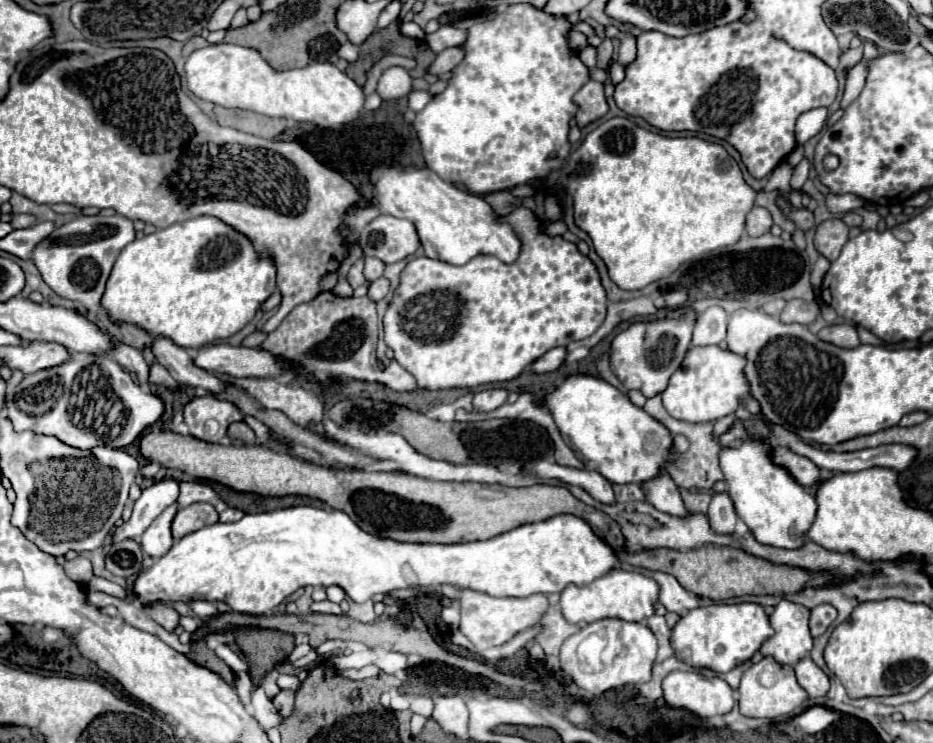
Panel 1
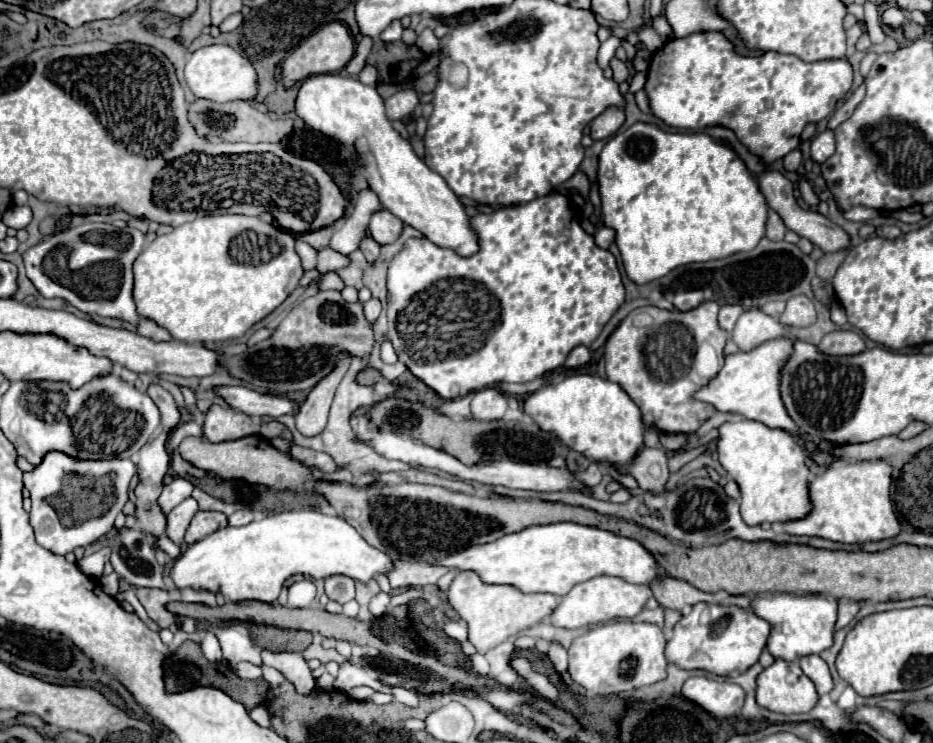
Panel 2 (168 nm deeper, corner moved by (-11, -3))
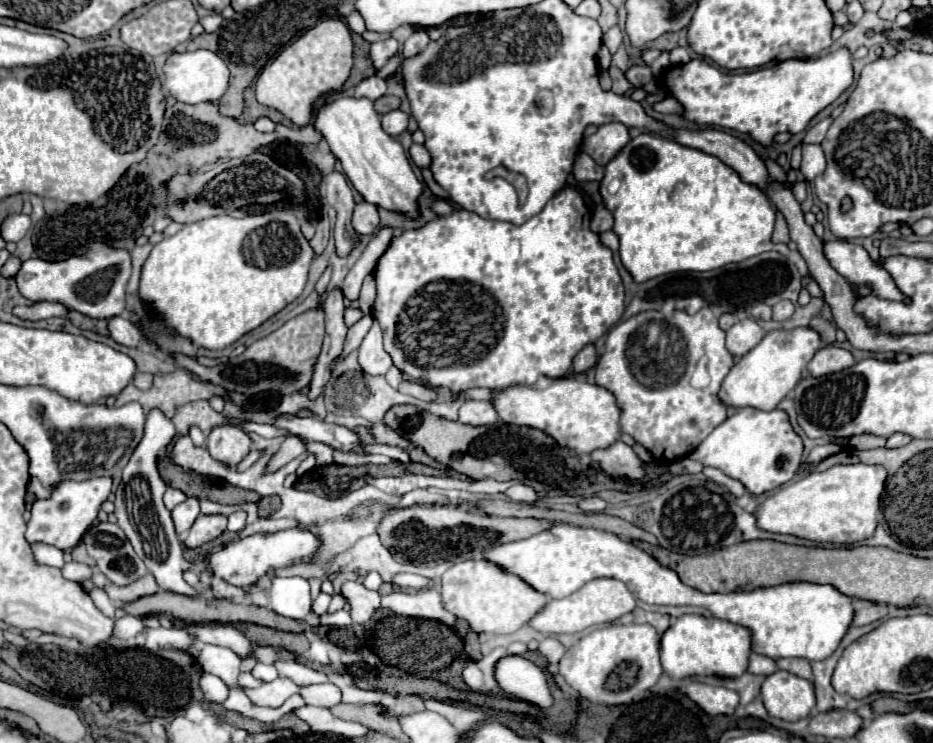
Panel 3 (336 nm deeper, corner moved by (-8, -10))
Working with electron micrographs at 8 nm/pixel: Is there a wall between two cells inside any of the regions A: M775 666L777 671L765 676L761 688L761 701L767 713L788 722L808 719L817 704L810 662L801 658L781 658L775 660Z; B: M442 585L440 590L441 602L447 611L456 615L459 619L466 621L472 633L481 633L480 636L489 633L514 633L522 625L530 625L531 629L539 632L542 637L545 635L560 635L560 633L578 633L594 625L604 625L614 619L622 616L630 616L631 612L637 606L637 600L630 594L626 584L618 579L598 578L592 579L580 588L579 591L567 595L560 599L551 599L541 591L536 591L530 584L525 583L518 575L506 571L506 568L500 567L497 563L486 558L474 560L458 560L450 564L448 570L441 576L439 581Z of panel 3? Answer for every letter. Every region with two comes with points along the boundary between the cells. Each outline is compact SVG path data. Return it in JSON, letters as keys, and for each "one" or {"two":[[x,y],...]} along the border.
{"A":{"two":[[777,670],[787,670],[812,682]]},"B":{"two":[[551,599],[539,610],[528,622]]}}

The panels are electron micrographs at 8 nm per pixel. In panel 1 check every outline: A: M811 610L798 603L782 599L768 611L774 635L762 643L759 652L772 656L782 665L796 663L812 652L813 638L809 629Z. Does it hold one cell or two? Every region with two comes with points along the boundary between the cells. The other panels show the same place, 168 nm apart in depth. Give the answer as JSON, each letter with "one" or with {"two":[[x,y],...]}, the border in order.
{"A":"one"}

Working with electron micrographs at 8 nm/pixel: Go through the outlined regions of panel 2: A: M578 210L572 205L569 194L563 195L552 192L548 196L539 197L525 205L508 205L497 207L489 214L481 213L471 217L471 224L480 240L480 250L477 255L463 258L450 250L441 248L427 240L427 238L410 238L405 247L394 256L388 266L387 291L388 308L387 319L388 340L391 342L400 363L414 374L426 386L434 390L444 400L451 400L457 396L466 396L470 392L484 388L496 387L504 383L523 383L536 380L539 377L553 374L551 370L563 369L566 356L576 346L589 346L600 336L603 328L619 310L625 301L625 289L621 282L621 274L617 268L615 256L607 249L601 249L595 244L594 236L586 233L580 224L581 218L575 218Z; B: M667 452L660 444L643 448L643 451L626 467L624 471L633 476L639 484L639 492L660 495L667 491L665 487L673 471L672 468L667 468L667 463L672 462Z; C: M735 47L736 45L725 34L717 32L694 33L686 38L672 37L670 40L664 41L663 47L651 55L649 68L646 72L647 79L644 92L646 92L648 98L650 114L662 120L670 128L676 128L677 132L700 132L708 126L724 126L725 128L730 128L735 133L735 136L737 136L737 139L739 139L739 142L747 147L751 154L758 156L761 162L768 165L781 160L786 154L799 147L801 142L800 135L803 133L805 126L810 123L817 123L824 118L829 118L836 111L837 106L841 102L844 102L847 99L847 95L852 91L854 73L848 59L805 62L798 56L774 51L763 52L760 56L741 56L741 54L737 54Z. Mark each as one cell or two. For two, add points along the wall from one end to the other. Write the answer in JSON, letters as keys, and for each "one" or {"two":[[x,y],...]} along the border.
{"A":"one","B":"one","C":"one"}

